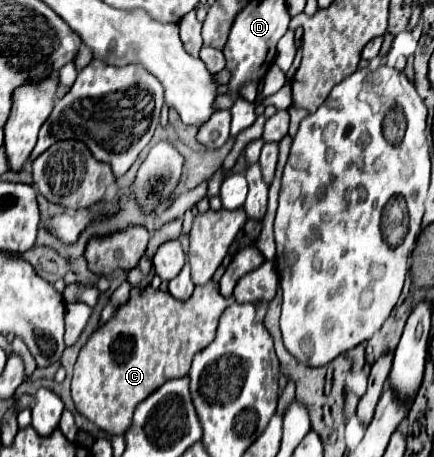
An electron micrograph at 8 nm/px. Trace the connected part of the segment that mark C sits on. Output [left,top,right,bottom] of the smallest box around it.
[72,282,232,434]

